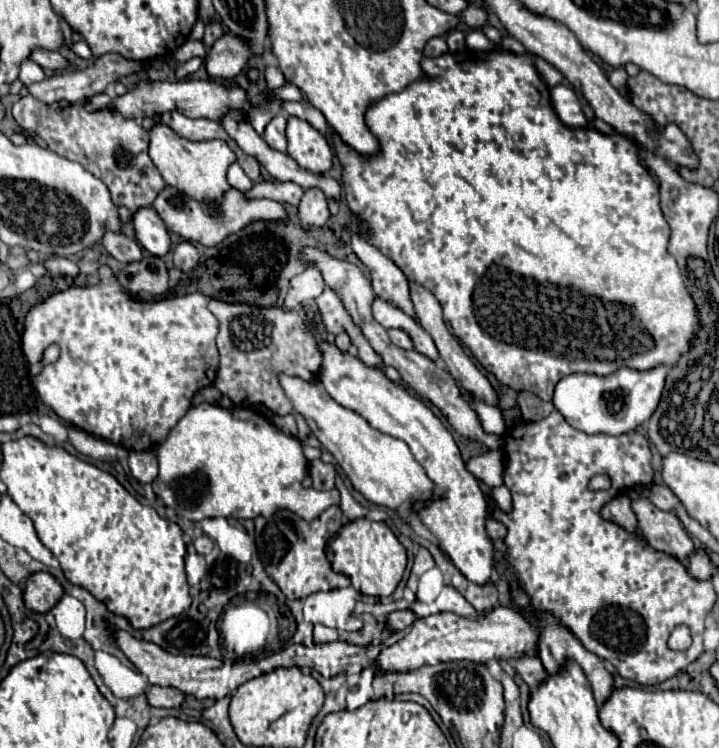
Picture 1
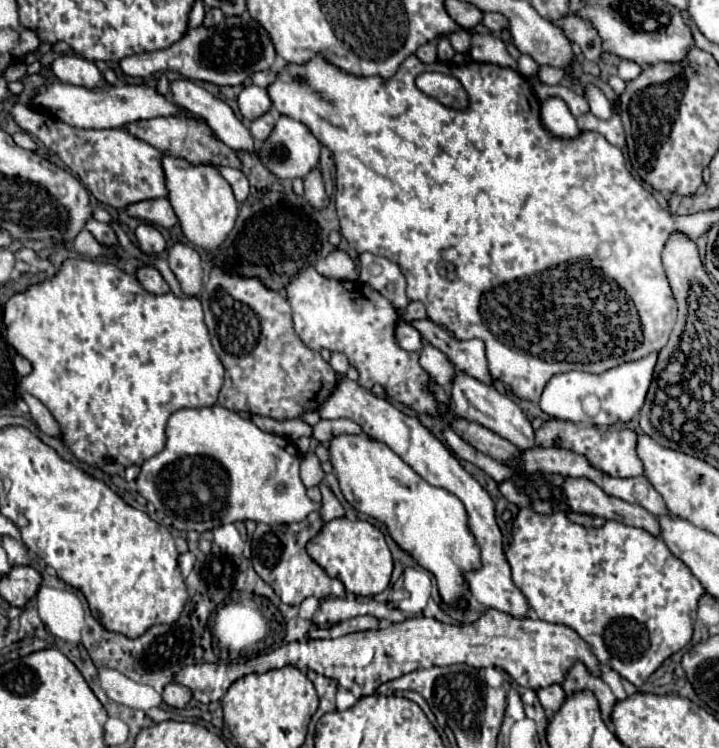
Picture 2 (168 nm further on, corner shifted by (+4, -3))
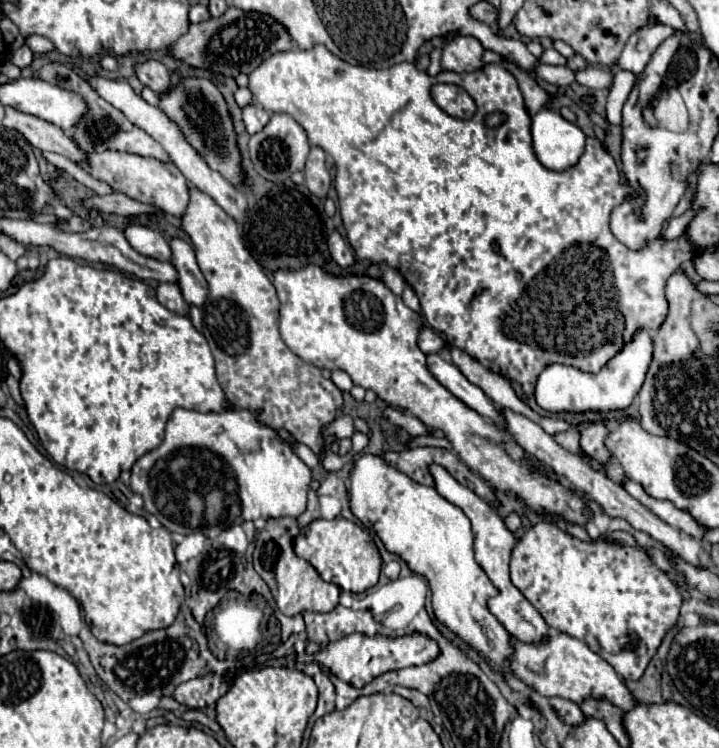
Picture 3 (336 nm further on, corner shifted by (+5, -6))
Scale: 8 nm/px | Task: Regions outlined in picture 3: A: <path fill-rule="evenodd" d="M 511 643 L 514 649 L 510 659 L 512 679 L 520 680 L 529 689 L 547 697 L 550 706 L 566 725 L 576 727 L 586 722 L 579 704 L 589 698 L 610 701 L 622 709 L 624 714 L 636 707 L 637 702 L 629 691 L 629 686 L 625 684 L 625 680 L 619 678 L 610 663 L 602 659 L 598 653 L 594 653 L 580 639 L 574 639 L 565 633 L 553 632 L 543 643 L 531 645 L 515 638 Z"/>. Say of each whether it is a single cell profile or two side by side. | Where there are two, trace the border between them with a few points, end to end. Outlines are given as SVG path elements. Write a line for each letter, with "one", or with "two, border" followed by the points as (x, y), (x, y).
A: two, border (548, 698), (550, 696), (559, 696), (578, 704)

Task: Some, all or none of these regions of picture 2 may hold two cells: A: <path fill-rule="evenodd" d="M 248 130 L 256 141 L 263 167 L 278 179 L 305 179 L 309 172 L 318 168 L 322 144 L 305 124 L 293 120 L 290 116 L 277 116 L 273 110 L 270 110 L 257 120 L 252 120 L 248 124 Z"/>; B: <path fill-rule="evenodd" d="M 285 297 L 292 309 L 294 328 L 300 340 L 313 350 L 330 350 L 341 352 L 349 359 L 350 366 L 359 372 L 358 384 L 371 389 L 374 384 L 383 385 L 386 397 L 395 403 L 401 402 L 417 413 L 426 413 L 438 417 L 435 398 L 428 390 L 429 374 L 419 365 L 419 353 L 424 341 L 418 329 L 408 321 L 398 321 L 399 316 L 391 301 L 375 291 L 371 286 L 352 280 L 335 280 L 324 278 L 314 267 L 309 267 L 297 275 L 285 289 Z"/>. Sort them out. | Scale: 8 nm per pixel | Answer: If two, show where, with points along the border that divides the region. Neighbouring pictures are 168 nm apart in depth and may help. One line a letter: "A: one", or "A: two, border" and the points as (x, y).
A: two, border (277, 116), (270, 134), (262, 142), (256, 143)
B: two, border (398, 321), (394, 328), (394, 341), (407, 351), (417, 352)

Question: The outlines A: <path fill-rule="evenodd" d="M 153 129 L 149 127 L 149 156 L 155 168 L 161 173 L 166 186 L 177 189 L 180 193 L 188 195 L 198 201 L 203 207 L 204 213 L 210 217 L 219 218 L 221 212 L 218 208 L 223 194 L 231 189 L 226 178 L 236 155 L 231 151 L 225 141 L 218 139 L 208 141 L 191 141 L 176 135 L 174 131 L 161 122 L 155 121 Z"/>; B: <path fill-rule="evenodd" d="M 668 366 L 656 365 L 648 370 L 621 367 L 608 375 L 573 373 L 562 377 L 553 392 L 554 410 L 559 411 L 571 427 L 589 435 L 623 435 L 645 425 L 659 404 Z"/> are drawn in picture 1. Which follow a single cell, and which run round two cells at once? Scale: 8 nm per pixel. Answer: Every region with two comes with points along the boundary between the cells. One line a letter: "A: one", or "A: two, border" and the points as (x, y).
A: one
B: one

